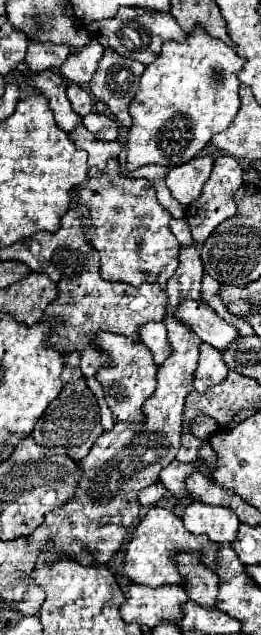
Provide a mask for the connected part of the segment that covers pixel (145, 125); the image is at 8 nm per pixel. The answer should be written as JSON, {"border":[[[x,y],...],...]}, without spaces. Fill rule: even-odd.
{"border":[[[194,25],[182,43],[166,41],[156,61],[142,73],[138,93],[130,103],[132,127],[126,143],[126,167],[132,171],[148,163],[186,163],[214,133],[228,129],[240,109],[240,81],[236,75],[244,61],[230,45],[214,39],[200,25]]]}

